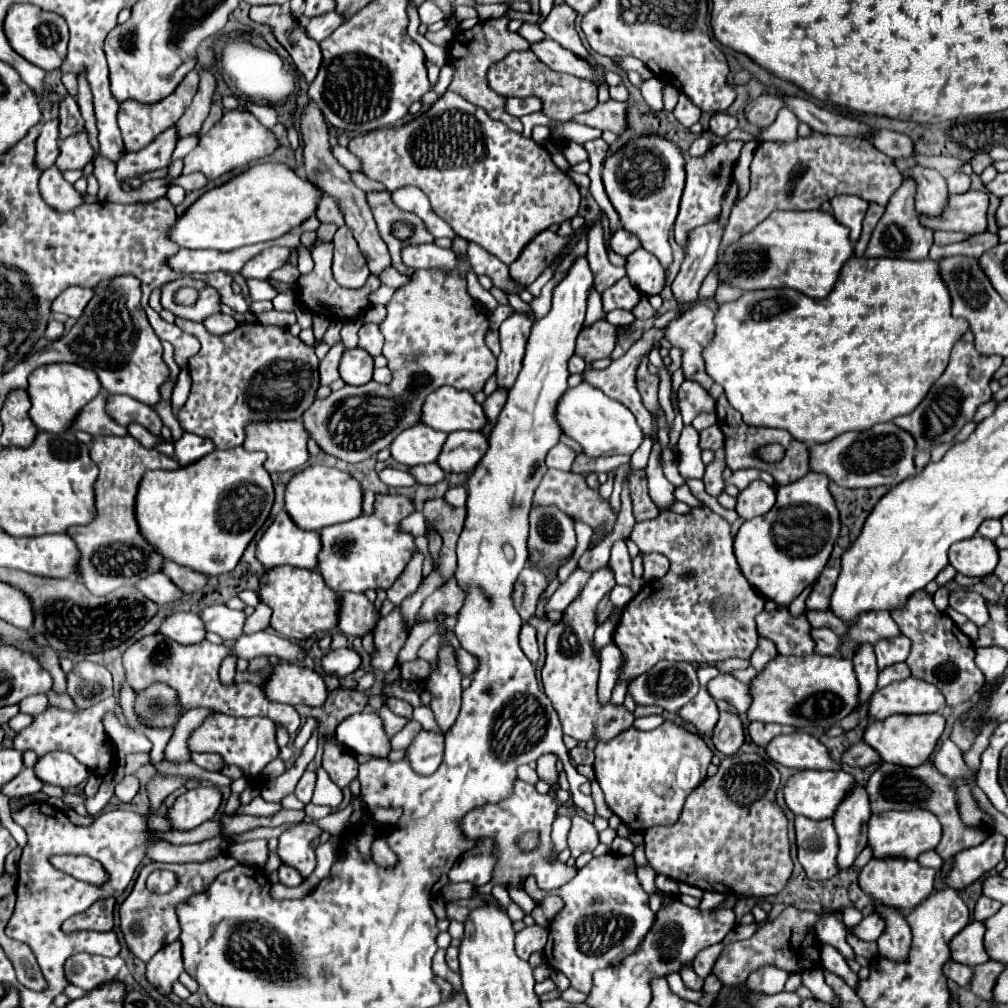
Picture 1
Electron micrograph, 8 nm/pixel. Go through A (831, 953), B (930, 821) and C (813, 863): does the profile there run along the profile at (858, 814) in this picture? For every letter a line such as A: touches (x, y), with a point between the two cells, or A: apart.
A: apart
B: touches (867, 829)
C: touches (837, 843)

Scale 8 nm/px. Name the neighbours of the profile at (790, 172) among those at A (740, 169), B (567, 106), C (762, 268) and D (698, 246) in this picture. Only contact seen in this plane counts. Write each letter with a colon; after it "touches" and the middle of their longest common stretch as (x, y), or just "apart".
A: touches (750, 174)
B: apart
C: touches (765, 218)
D: touches (720, 241)

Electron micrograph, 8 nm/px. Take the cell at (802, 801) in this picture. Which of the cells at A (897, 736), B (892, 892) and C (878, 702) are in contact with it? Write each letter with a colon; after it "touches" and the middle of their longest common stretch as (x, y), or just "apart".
A: apart
B: apart
C: apart

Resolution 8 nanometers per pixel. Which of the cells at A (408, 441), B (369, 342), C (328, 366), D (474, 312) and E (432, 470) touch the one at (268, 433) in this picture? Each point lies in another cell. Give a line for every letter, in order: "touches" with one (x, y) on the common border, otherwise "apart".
A: apart
B: apart
C: apart
D: touches (306, 428)
E: apart

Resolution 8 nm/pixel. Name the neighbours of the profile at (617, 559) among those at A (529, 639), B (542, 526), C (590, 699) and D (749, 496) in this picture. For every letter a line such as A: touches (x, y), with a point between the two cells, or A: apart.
A: apart
B: apart
C: touches (612, 572)
D: apart

